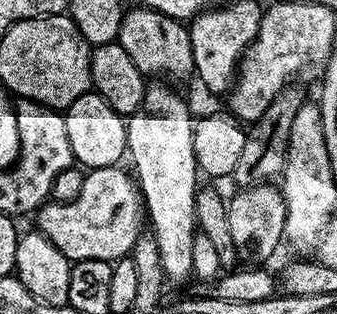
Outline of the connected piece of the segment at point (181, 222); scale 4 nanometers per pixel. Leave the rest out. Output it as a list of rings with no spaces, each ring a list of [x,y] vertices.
[[[169,84],[148,87],[141,106],[128,115],[125,128],[127,154],[133,157],[132,173],[140,189],[148,225],[159,244],[159,260],[170,283],[185,282],[193,274],[191,244],[199,225],[195,200],[199,189],[199,171],[195,160],[193,123],[195,114]]]

